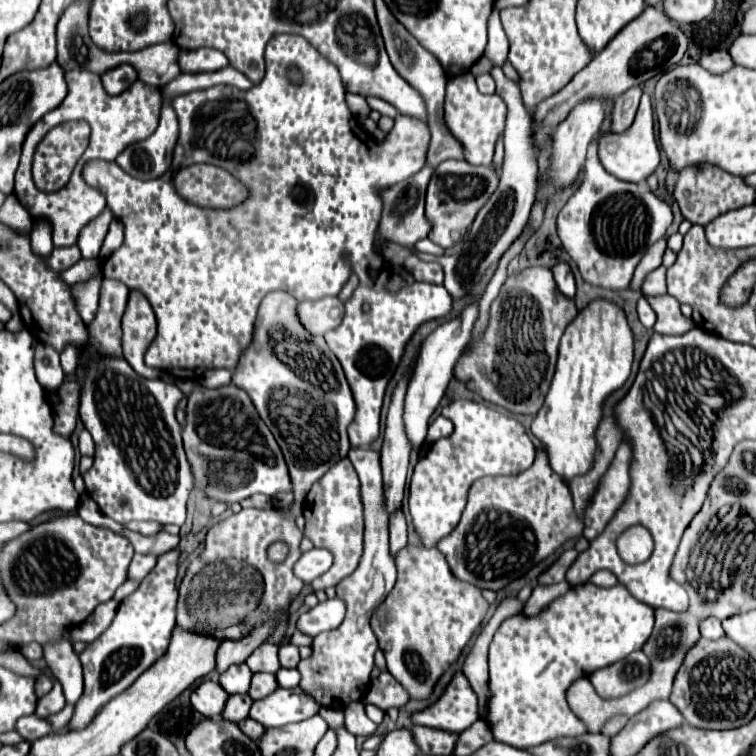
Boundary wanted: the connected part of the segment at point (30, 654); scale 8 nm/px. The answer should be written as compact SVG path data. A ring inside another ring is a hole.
M32 642L32 644L28 644L28 646L22 646L20 652L22 652L22 656L24 656L26 660L30 660L30 662L42 658L42 646L36 644L36 642Z

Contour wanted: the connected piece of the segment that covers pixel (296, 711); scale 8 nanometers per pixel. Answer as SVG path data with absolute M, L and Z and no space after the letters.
M276 688L266 698L254 700L248 716L260 722L264 728L278 728L284 724L302 722L314 716L318 710L320 706L316 700L312 700L312 696L306 696L306 692L300 692L300 688Z

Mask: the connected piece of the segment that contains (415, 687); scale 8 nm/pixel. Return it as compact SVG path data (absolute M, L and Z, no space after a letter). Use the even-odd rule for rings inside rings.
M404 546L396 554L396 566L398 566L398 580L396 586L390 590L386 600L374 610L370 626L378 638L380 650L386 656L386 668L388 672L408 690L410 698L426 700L432 694L432 688L436 680L442 676L442 672L456 662L462 648L472 638L474 630L484 620L484 614L488 610L488 602L482 598L480 588L474 584L458 580L448 564L444 562L444 556L436 548L424 548L424 546Z

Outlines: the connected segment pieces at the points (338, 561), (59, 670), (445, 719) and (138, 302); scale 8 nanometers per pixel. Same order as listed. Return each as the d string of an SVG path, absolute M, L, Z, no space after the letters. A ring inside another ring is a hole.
M348 458L336 462L308 492L304 500L304 536L316 548L328 548L334 556L332 568L310 582L310 588L326 590L336 586L342 578L356 570L356 564L362 556L362 536L364 536L364 514L362 514L362 500L360 500L360 482L358 474Z
M60 640L44 646L44 660L62 684L66 702L76 704L82 696L82 666L72 644L68 640Z
M460 670L452 676L444 694L434 704L410 716L410 720L418 726L444 730L450 734L460 734L478 718L478 698Z
M130 290L126 312L122 316L122 330L122 348L126 362L143 378L159 377L160 371L147 367L142 360L148 344L156 336L156 318L152 306L148 304L148 300L144 300L142 292Z

